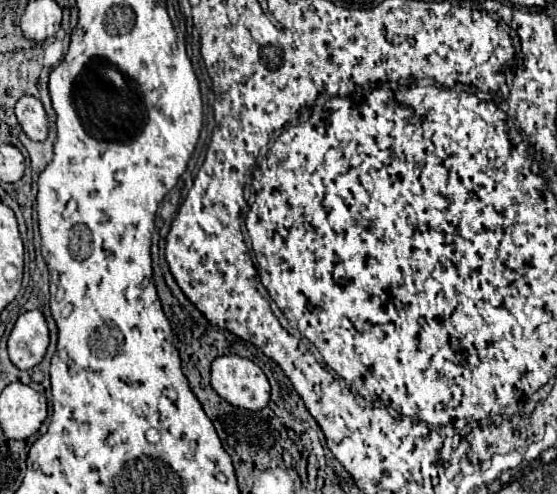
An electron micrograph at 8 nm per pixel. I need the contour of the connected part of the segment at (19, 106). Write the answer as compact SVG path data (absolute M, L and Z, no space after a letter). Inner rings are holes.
M24 95L16 103L16 117L24 133L32 141L44 141L48 135L48 115L40 103L40 99L32 95Z

